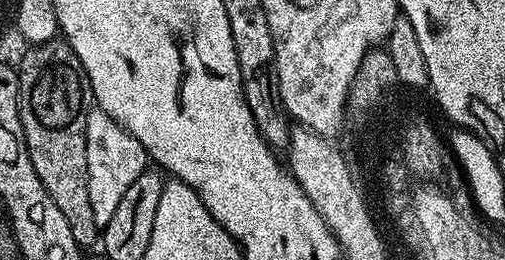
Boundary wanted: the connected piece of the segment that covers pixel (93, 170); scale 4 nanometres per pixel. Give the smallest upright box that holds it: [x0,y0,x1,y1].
[86,109,146,225]

